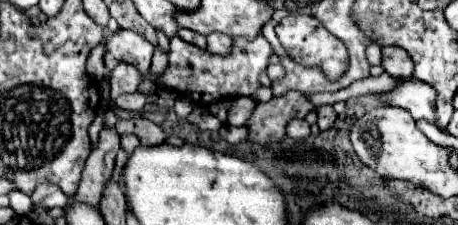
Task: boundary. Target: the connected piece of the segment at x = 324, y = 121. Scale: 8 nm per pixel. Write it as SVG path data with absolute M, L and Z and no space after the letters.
M332 105L318 107L318 109L316 109L316 113L318 113L318 125L320 125L320 129L322 129L322 131L324 131L324 129L328 129L328 127L336 121L336 111L334 111L334 107L332 107Z

